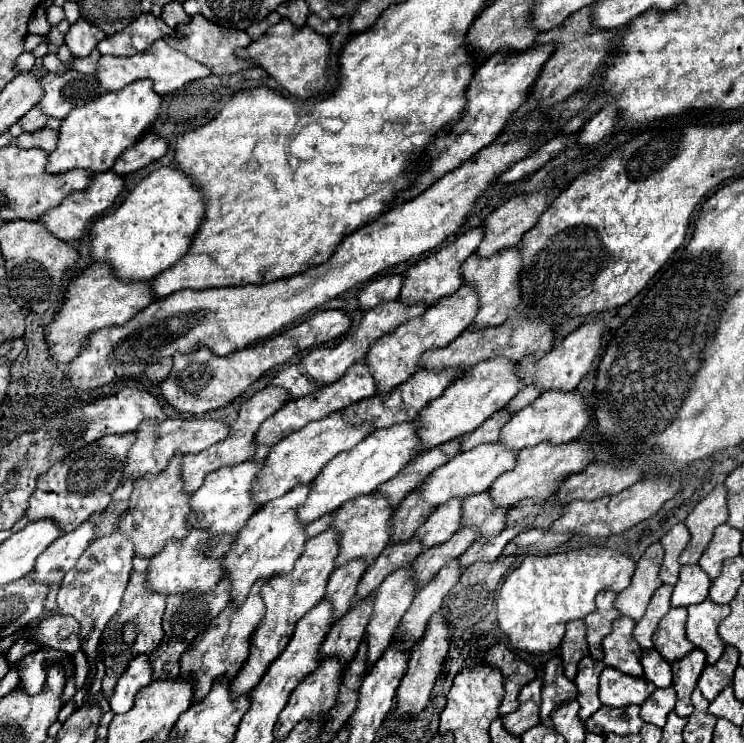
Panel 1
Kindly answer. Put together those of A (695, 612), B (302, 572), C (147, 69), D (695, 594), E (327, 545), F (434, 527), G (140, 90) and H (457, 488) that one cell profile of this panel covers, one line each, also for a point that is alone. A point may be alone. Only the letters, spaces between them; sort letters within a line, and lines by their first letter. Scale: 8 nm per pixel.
A
B E
C
D
F
G
H

